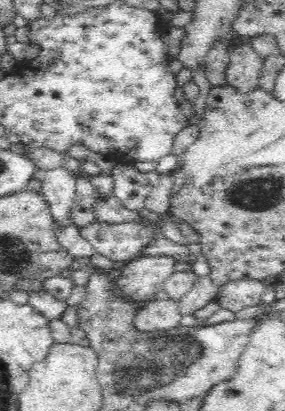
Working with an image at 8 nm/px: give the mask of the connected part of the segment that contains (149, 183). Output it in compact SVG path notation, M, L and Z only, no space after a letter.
M114 163L110 174L113 193L129 211L138 211L143 208L150 190L158 186L159 175L155 170L140 172L132 166Z

